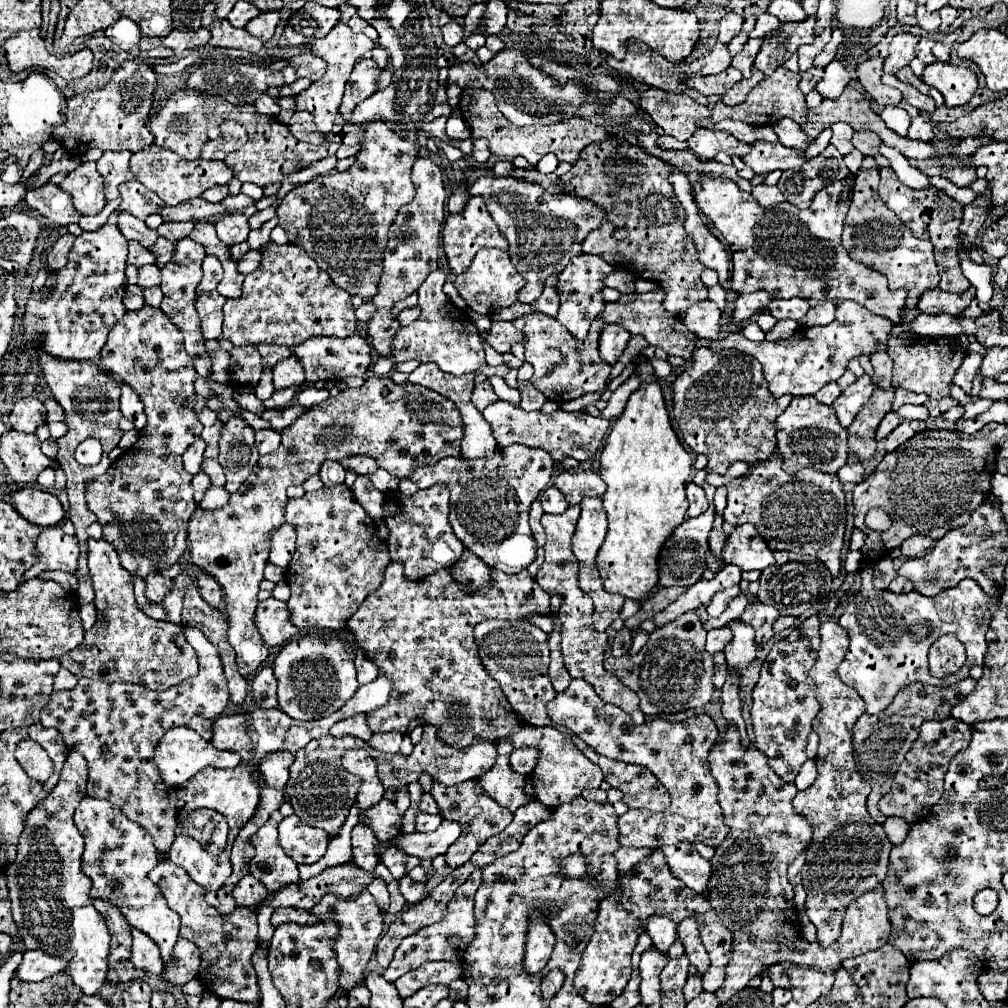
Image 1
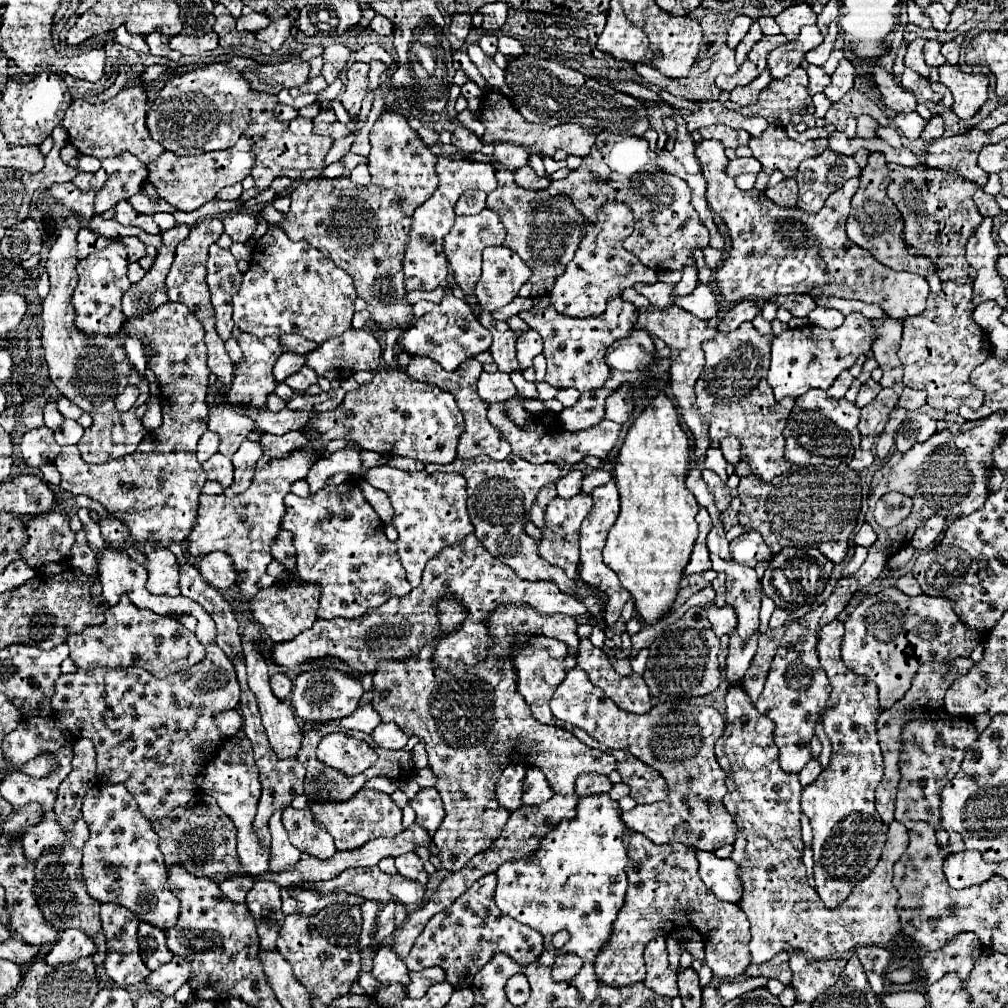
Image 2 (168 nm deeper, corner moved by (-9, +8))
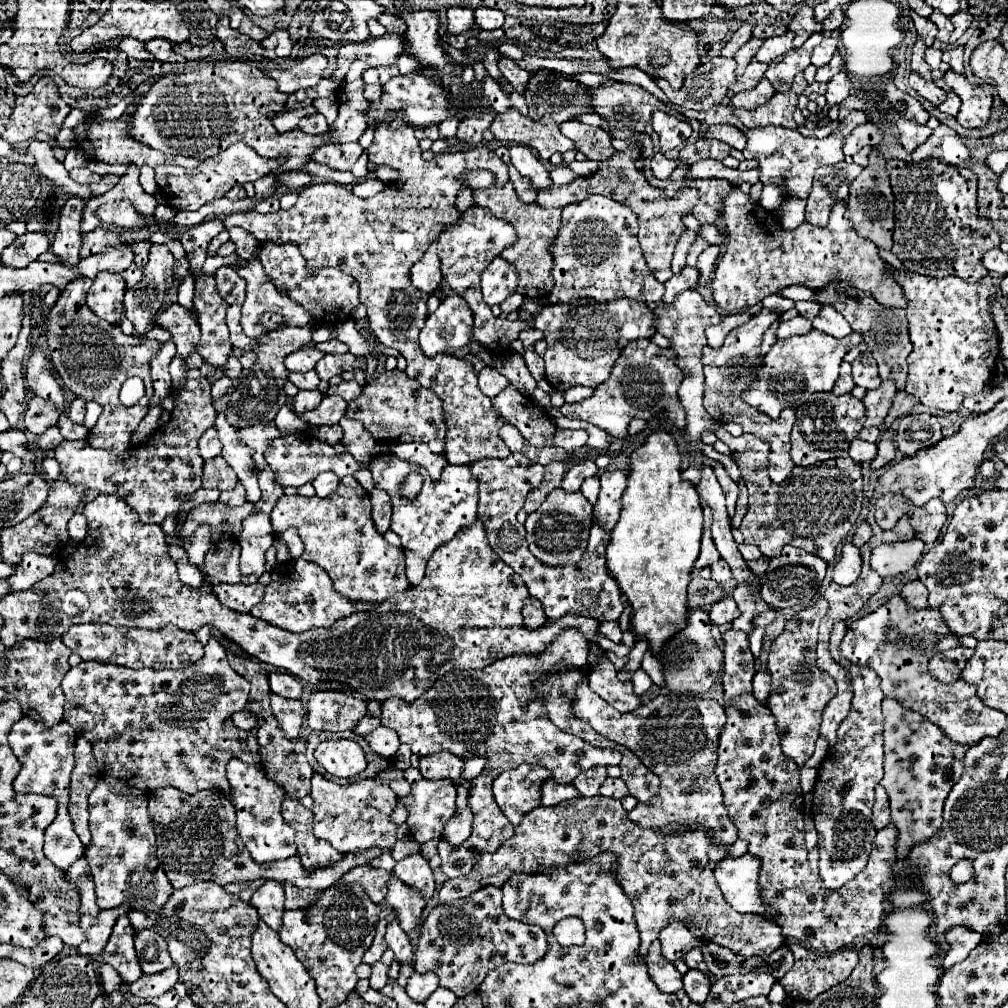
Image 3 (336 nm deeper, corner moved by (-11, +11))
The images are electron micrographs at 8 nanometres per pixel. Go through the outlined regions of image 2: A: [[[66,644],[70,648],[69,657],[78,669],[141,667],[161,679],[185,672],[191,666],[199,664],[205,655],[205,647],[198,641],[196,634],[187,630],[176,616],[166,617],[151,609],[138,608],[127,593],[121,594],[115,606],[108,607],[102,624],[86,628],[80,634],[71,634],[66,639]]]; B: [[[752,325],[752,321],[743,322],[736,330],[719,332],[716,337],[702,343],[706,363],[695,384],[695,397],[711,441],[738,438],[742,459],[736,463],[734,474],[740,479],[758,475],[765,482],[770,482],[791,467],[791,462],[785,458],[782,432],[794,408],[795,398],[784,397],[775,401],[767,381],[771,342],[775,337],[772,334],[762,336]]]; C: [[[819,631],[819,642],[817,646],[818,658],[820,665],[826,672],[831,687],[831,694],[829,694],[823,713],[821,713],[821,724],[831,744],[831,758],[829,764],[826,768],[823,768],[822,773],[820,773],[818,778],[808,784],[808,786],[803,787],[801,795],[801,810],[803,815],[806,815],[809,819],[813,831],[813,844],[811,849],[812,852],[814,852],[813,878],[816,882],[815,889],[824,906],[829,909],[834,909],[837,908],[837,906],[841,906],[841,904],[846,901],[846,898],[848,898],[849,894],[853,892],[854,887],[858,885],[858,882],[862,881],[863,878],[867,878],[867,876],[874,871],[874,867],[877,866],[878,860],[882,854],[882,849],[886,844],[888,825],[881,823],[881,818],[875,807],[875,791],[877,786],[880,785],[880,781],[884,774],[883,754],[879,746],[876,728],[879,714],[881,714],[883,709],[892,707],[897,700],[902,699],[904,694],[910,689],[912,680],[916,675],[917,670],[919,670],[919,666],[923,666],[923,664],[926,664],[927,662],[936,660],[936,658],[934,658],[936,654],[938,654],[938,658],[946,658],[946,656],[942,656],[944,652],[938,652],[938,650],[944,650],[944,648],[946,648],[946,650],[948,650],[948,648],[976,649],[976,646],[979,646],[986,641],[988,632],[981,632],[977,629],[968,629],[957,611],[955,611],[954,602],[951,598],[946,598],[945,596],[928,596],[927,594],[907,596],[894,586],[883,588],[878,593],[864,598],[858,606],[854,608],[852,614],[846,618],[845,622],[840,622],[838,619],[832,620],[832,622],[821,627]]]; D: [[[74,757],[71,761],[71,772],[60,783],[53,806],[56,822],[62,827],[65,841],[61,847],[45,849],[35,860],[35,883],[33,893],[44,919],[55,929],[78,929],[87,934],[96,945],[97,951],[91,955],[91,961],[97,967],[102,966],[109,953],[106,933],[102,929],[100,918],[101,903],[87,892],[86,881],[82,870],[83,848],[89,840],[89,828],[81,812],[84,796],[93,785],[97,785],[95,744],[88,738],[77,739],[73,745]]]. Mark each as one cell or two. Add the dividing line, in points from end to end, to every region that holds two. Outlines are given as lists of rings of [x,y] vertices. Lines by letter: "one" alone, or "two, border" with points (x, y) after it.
A: one
B: one
C: two, border (844, 622), (841, 660), (850, 670), (865, 676), (874, 684), (878, 704), (883, 708)
D: one

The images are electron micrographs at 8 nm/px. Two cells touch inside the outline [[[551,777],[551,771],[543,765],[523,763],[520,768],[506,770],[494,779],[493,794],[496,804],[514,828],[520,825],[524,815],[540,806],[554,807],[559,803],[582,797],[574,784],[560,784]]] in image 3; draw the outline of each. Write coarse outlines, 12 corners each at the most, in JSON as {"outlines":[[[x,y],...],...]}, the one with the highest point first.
{"outlines":[[[523,763],[494,779],[496,804],[514,828],[542,806],[551,777]],[[547,779],[542,806],[554,807],[582,797],[574,784]]]}

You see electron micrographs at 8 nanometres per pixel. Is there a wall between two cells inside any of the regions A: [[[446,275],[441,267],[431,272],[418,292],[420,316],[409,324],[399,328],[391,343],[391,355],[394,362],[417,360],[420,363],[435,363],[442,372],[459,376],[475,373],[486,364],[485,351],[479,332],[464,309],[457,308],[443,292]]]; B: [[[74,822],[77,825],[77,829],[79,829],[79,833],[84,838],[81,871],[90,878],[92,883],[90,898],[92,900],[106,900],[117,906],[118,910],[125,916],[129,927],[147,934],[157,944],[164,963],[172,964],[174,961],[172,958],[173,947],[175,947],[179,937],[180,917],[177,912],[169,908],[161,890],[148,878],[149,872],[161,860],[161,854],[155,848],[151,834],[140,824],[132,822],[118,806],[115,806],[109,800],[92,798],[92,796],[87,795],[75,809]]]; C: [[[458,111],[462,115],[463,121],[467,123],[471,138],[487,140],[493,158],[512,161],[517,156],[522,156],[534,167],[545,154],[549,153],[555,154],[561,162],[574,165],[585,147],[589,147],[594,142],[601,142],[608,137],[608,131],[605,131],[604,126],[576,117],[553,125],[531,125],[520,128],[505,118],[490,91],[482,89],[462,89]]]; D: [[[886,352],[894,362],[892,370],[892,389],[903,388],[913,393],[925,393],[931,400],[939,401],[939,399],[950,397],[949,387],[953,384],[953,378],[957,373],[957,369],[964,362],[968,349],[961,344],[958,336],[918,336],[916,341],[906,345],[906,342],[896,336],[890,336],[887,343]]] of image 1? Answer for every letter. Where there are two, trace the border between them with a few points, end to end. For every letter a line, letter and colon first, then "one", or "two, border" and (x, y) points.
A: one
B: one
C: one
D: one

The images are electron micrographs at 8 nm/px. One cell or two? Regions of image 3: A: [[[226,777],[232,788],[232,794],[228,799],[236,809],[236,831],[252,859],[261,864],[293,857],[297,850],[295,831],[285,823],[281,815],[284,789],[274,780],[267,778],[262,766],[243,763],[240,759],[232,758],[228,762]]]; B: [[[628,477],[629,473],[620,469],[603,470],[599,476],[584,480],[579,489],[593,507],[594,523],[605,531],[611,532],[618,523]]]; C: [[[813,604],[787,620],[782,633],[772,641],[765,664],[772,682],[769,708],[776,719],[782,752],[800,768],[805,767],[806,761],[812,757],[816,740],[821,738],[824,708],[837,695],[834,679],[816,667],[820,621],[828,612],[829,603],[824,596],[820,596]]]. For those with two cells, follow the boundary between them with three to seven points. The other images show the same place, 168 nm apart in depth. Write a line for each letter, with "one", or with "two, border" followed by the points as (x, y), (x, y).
A: one
B: two, border (599, 476), (598, 494), (594, 507)
C: one

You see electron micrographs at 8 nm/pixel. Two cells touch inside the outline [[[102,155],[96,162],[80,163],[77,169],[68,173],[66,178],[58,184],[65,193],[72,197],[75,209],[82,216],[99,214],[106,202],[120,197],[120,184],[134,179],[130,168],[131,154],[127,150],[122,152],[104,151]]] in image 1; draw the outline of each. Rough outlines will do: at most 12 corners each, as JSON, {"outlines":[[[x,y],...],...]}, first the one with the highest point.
{"outlines":[[[104,151],[96,167],[106,202],[120,197],[120,184],[134,179],[131,154]],[[96,162],[80,163],[59,187],[80,215],[105,207]]]}

